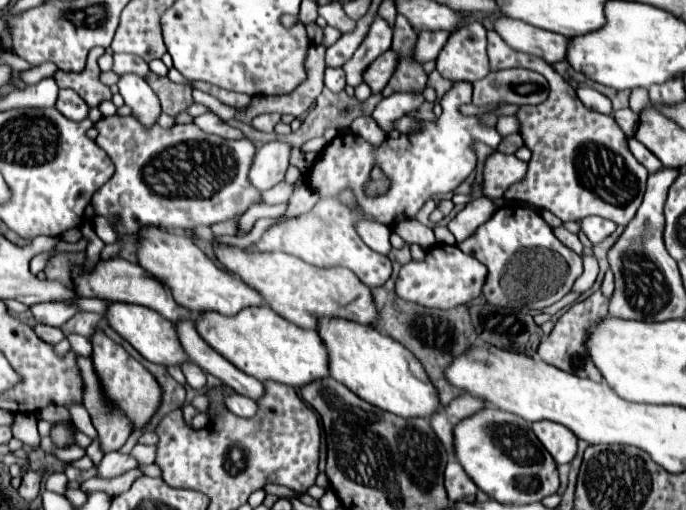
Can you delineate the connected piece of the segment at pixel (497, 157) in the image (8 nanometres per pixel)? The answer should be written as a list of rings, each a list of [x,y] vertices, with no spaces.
[[[495,152],[485,162],[483,192],[487,198],[503,198],[505,190],[521,182],[525,174],[527,174],[527,162],[519,160],[517,156]]]

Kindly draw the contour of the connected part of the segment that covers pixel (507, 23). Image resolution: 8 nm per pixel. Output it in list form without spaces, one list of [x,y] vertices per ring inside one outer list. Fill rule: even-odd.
[[[503,16],[495,22],[495,30],[511,48],[515,48],[519,52],[539,56],[551,64],[567,58],[569,40],[561,34],[549,32],[543,28],[535,28],[531,24],[525,24],[521,20],[507,18],[507,16]]]

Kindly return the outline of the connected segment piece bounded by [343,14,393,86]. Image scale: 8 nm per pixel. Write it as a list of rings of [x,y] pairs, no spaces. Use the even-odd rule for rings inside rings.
[[[377,14],[373,18],[373,24],[363,38],[361,46],[355,50],[355,54],[343,64],[345,70],[345,80],[349,86],[361,84],[361,74],[363,70],[383,52],[391,48],[391,38],[393,38],[393,28]]]

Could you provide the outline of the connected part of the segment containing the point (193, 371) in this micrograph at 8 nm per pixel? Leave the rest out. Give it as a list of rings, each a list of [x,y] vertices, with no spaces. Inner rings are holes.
[[[185,364],[181,366],[185,378],[187,378],[187,384],[193,388],[193,390],[203,390],[207,386],[207,380],[205,380],[205,372],[201,368],[197,368],[195,364]]]

